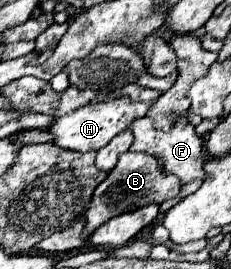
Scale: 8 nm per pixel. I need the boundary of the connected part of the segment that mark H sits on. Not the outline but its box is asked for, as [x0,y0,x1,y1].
[47,98,153,152]

